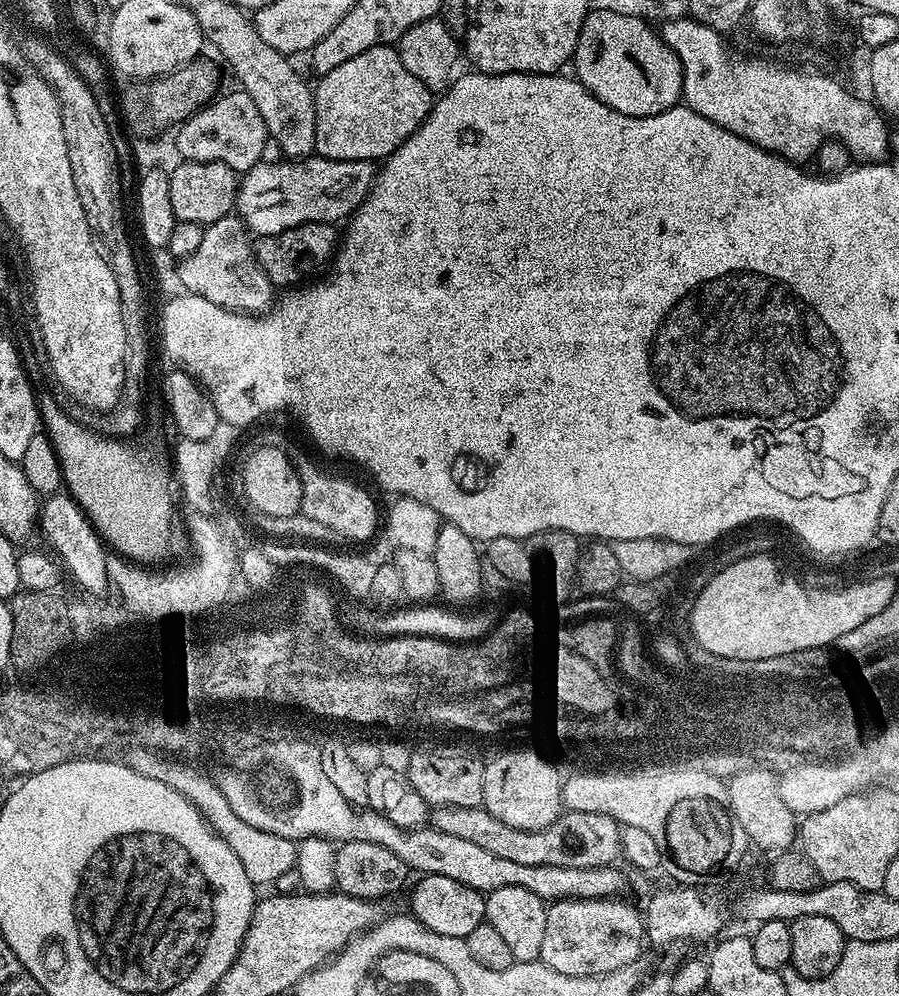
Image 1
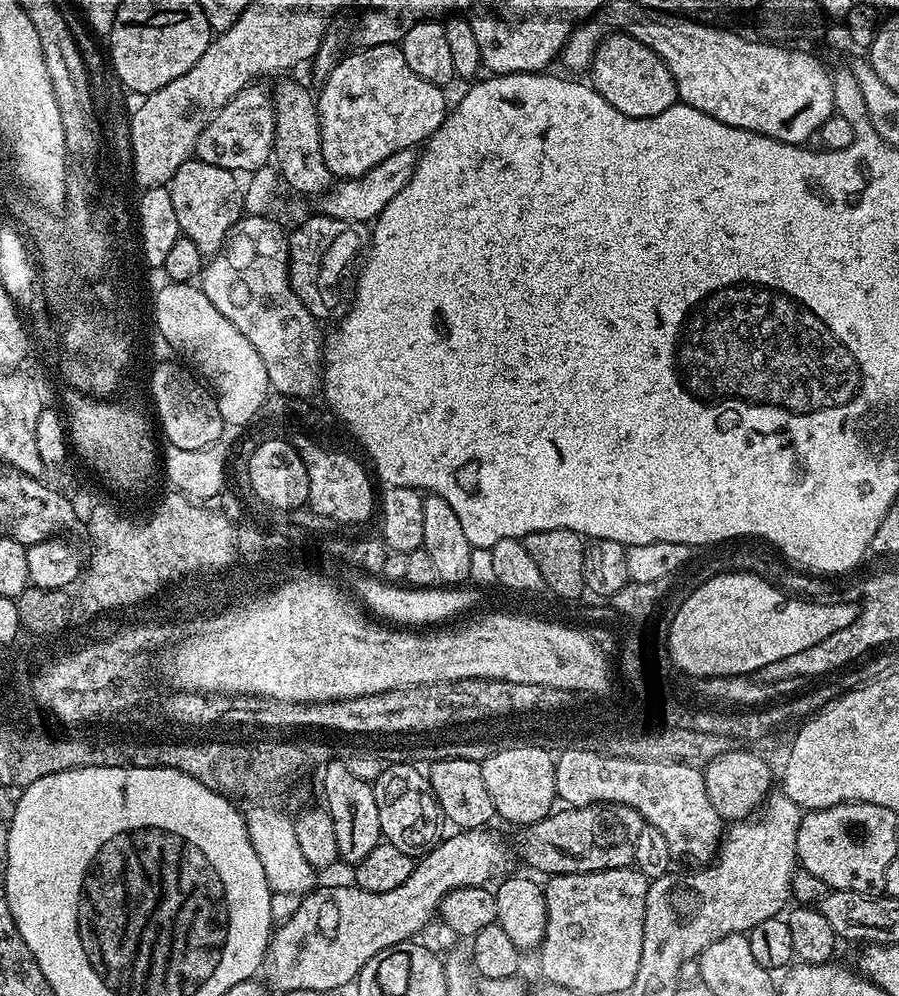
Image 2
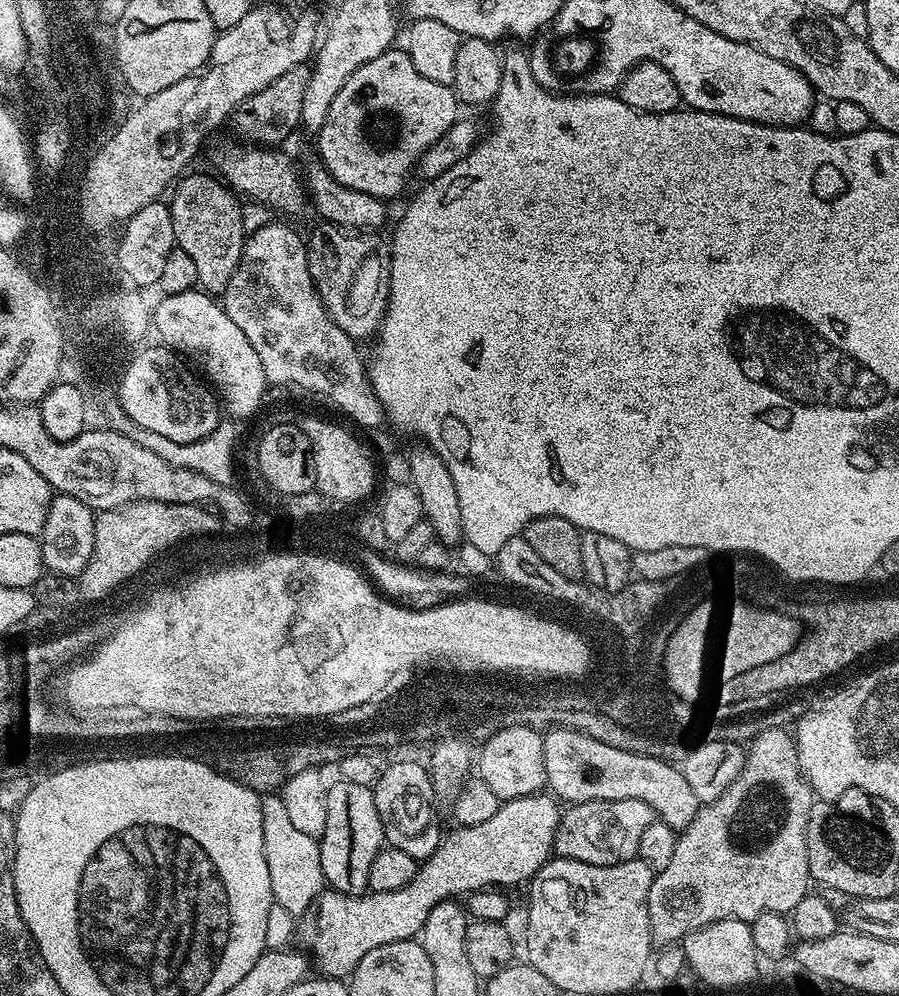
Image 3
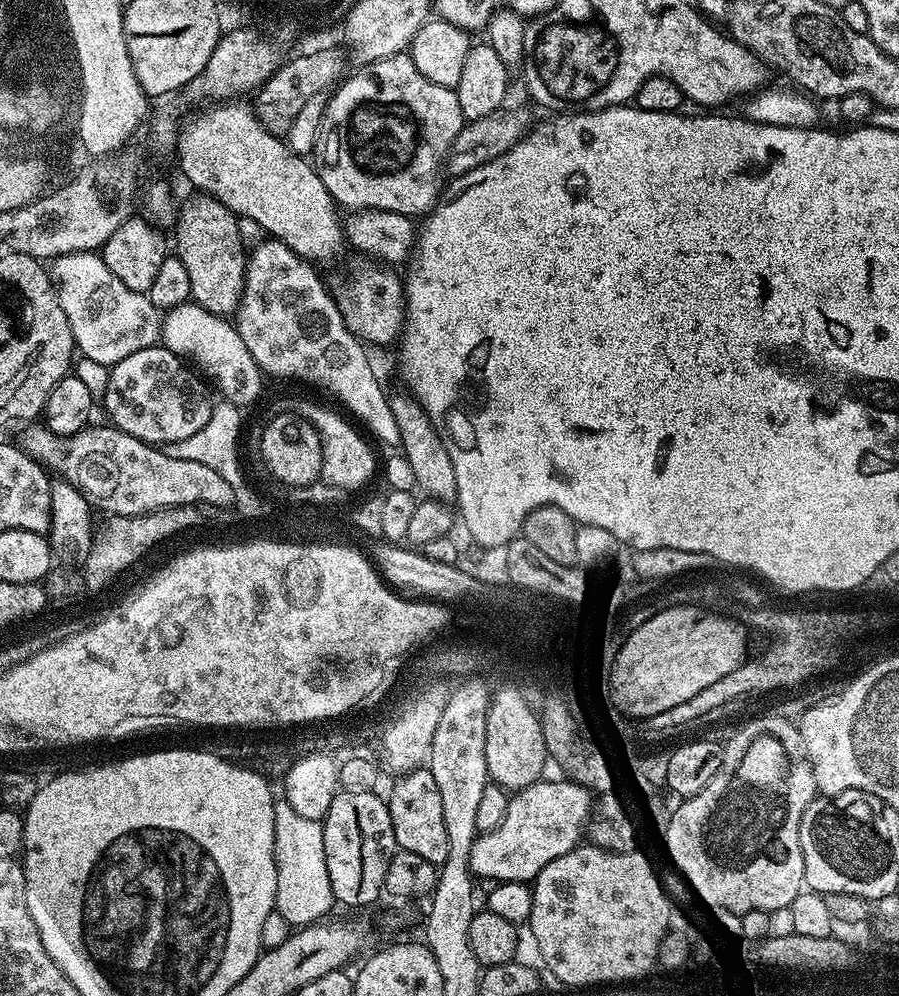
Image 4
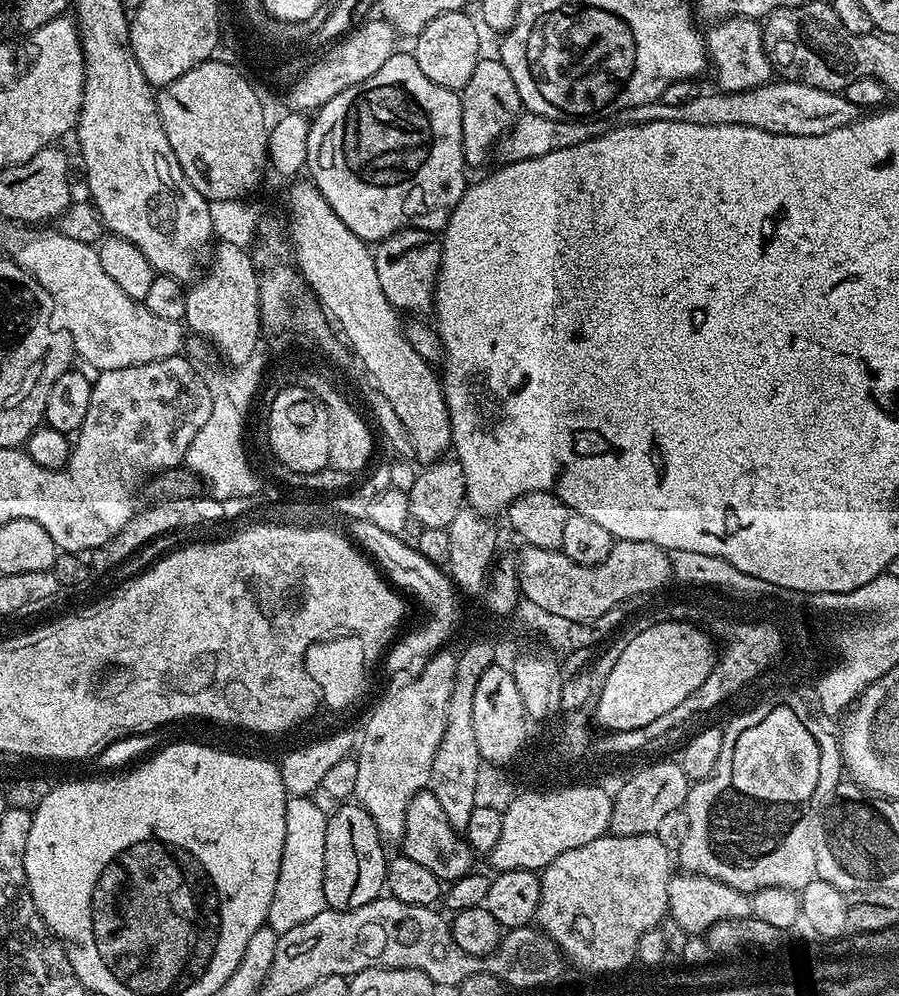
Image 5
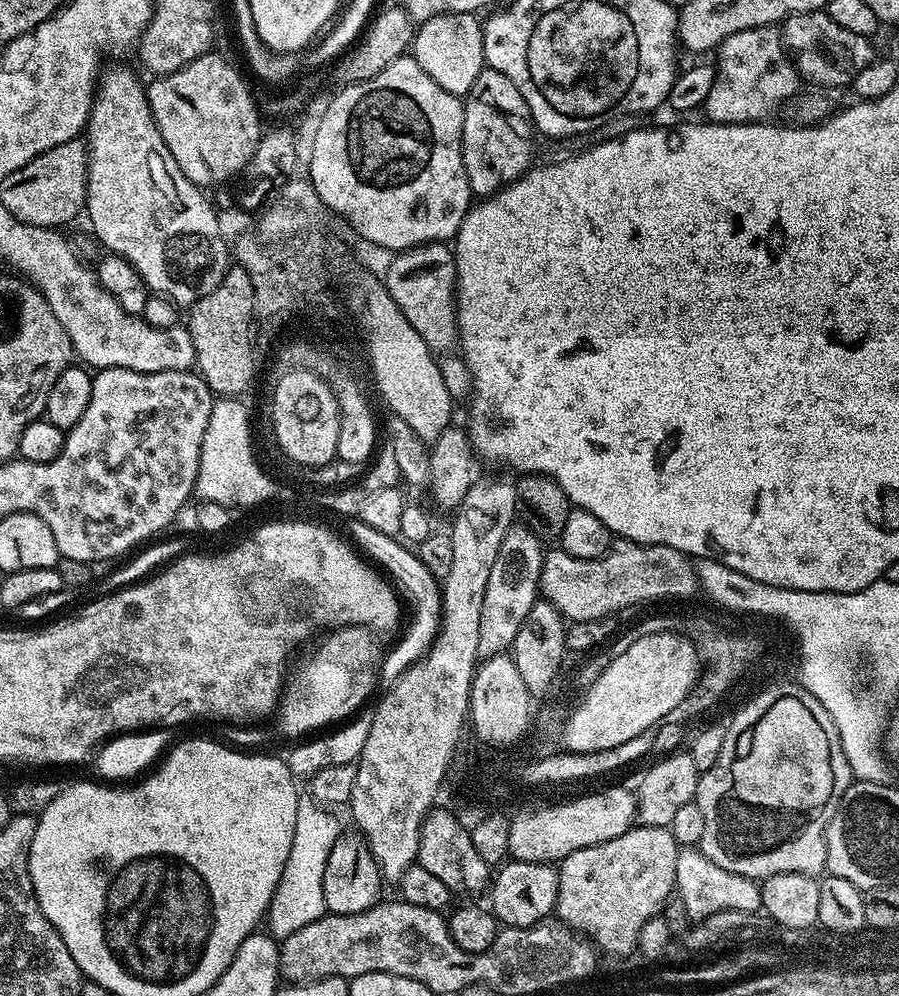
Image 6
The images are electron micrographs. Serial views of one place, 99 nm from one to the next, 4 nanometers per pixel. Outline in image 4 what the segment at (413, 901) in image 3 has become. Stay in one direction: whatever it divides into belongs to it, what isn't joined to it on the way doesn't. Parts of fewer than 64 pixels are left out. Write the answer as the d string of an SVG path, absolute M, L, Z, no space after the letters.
M542 778L528 787L517 789L506 803L506 810L501 822L496 828L488 832L481 832L473 842L470 850L468 867L473 877L491 882L518 881L529 883L554 860L561 857L574 847L579 845L579 836L587 825L592 805L592 796L588 789L569 780L556 782Z

